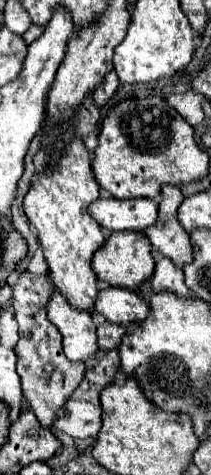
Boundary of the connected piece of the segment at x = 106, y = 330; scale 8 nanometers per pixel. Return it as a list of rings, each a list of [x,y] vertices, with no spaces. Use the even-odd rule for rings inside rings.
[[[100,322],[98,324],[98,346],[100,350],[112,350],[112,348],[118,348],[120,346],[120,340],[124,336],[124,326],[120,324],[110,324],[110,322]]]

